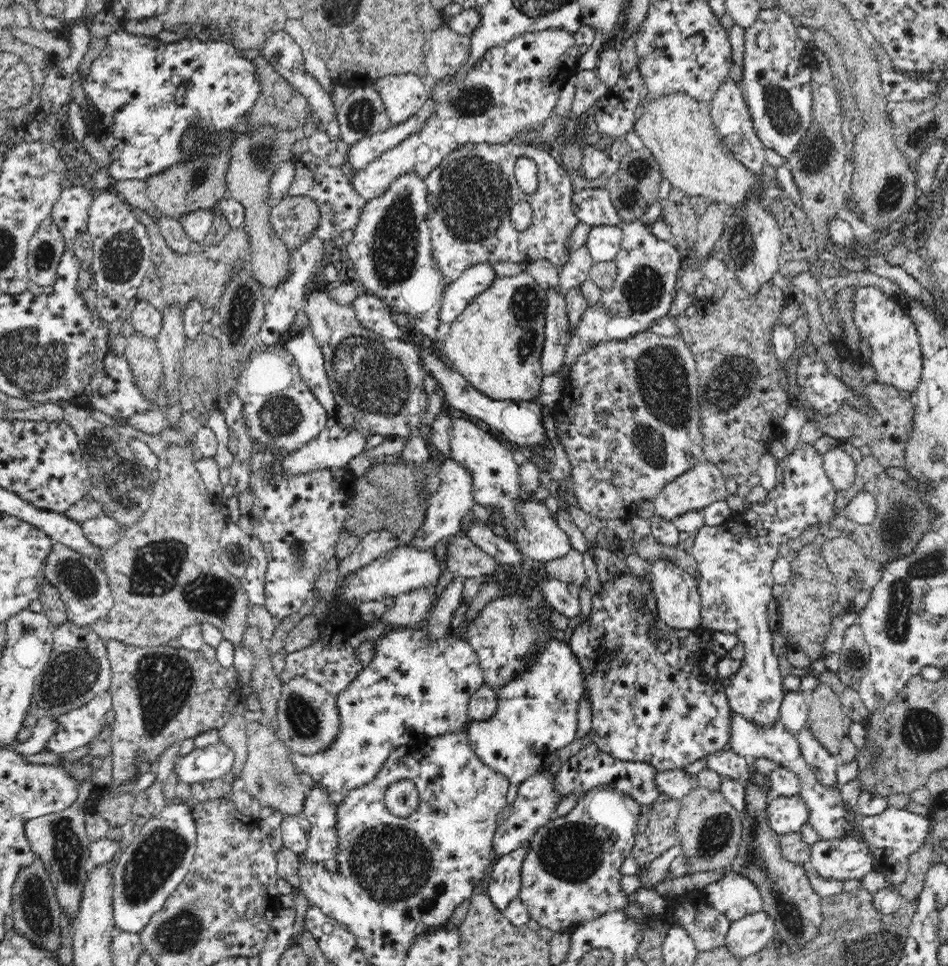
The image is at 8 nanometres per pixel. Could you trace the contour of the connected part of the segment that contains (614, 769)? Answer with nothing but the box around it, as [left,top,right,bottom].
[555,743,661,810]

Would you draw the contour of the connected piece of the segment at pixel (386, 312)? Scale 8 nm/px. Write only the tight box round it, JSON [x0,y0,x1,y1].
[352,291,404,339]

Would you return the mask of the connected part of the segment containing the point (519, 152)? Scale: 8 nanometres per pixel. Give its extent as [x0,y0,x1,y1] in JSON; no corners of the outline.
[424,142,579,282]

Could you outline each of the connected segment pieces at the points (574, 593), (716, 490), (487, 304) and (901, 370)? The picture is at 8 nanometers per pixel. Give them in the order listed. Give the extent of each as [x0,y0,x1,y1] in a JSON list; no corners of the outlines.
[[539,579,581,620],[652,459,728,520],[443,270,548,402],[854,286,922,391]]

